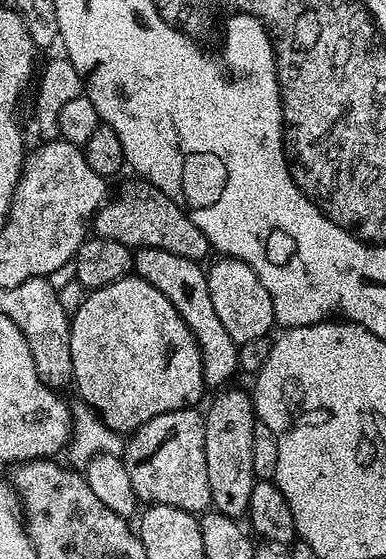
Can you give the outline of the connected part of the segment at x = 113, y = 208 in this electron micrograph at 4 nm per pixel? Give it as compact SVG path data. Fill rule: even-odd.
M131 178L131 181L112 195L93 217L94 235L113 238L125 247L156 248L169 250L169 254L181 254L190 260L206 261L207 252L212 251L211 243L189 222L189 218L157 186L142 178Z

